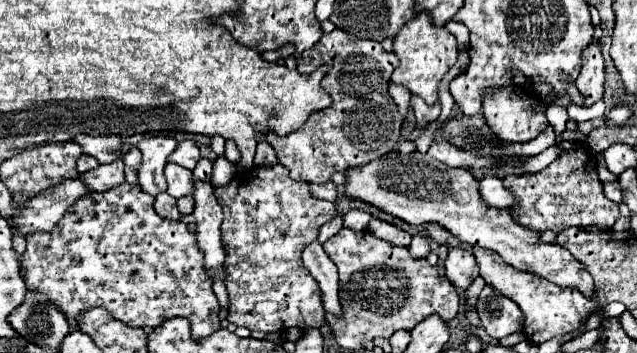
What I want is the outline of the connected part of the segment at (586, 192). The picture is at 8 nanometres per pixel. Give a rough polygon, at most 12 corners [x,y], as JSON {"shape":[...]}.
{"shape":[[584,144],[538,174],[502,182],[514,220],[536,232],[610,230],[604,196]]}

